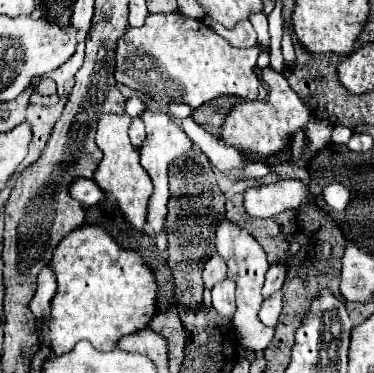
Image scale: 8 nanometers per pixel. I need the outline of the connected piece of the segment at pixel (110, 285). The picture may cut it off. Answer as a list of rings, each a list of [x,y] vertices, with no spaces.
[[[81,225],[71,231],[53,251],[51,267],[57,275],[57,293],[51,301],[51,349],[55,355],[69,353],[81,339],[87,339],[99,351],[117,349],[117,343],[149,325],[151,317],[157,313],[157,279],[151,273],[151,267],[136,252],[121,249],[119,243],[101,227],[101,225]]]

